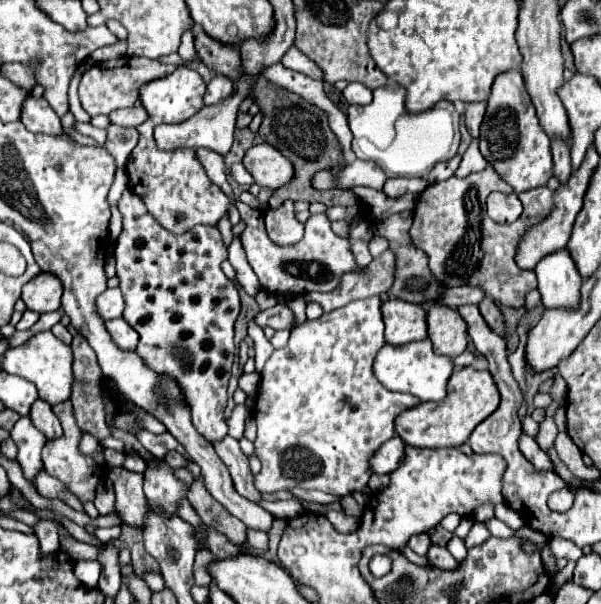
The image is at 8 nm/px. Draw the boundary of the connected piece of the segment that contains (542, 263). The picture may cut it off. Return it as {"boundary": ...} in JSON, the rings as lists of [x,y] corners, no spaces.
{"boundary":[[[560,249],[548,253],[534,267],[538,277],[538,291],[542,295],[544,307],[576,307],[578,305],[578,287],[582,277],[568,253]]]}

